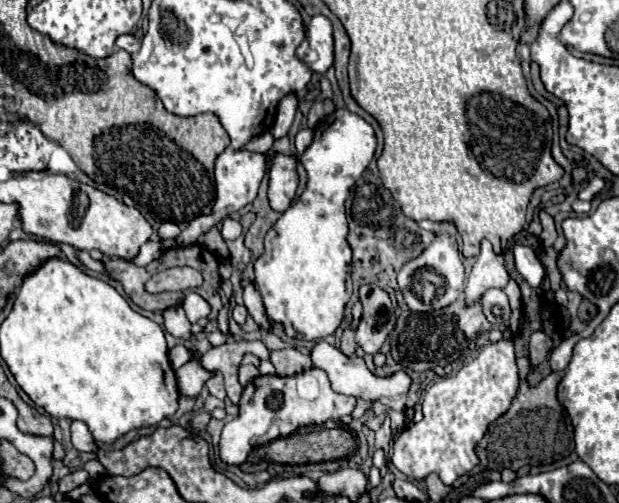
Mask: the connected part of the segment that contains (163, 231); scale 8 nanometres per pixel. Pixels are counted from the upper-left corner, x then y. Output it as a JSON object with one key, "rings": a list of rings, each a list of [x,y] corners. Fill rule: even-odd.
{"rings":[[[162,223],[158,229],[160,239],[176,239],[180,235],[180,229],[176,223]]]}

